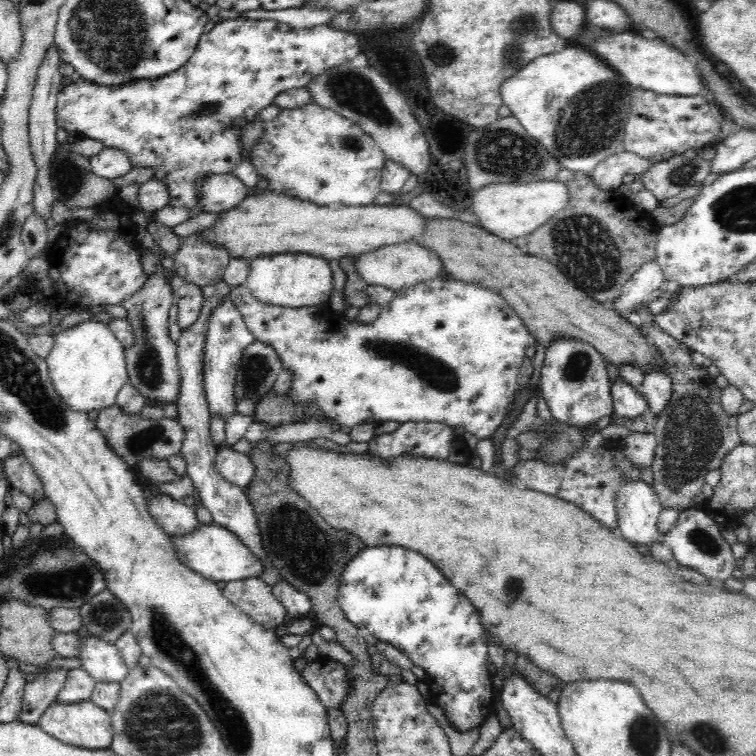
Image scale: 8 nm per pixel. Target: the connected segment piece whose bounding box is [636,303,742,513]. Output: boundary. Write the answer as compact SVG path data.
M645 303L638 306L636 313L641 319L640 329L661 352L673 384L672 396L657 416L653 432L657 440L651 464L653 488L662 509L672 508L682 513L690 509L696 497L703 492L706 474L710 470L719 469L728 452L742 444L737 431L737 416L723 408L722 389L717 387L715 376L710 375L706 368L692 363L691 352L657 325L656 316L647 310Z

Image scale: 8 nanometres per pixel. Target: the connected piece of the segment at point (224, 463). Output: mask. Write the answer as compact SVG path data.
M228 446L217 449L215 465L222 477L240 489L252 483L254 470L256 470L249 455Z

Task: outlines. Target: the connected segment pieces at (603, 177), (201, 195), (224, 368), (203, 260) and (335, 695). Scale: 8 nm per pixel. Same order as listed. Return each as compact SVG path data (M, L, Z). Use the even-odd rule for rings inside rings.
M623 150L599 162L592 170L591 175L601 189L616 191L623 184L622 178L626 174L637 176L642 174L651 164L652 162Z
M231 172L222 174L209 174L206 175L195 184L197 190L197 204L201 212L226 212L229 208L236 208L248 195L246 191L248 187L238 180Z
M229 298L222 300L208 317L205 328L205 347L204 347L204 392L207 396L208 411L210 418L214 415L222 416L224 422L230 418L235 409L234 385L235 376L244 349L250 346L255 340L255 336L249 331L239 308L232 303Z
M186 238L173 257L173 272L198 287L214 285L223 280L223 272L231 256L220 247L198 243Z
M319 659L317 662L308 662L300 675L307 681L308 686L314 689L314 692L323 701L326 712L329 708L340 709L343 700L345 699L345 665L337 660Z

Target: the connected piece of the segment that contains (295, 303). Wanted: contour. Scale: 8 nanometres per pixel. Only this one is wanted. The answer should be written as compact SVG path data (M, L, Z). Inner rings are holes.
M280 253L261 256L250 260L250 272L244 285L256 300L272 306L302 308L327 305L334 291L332 270L328 262L329 260L324 259L323 256L311 253Z

